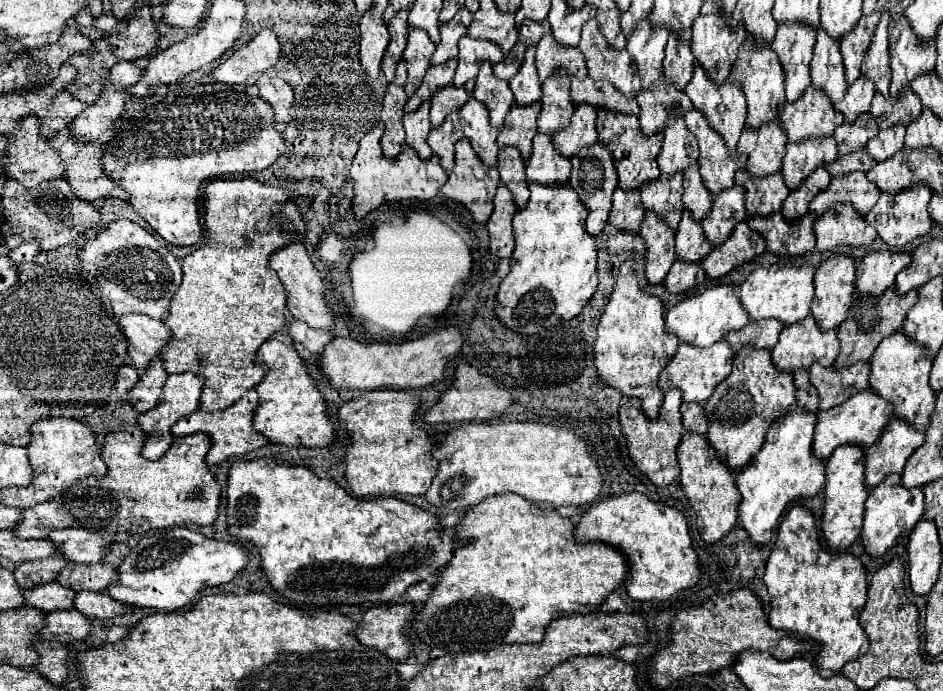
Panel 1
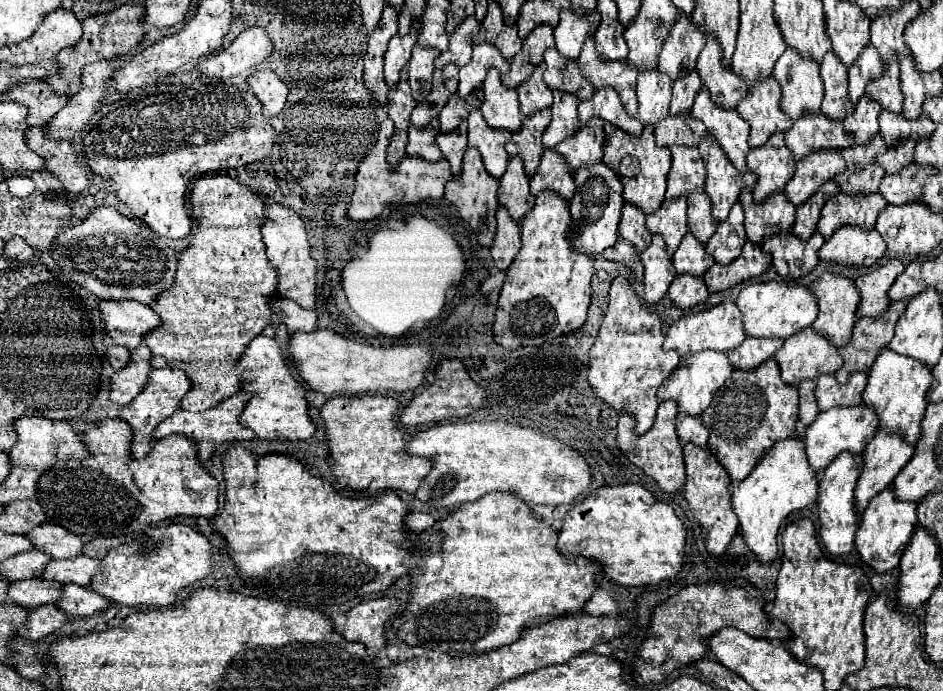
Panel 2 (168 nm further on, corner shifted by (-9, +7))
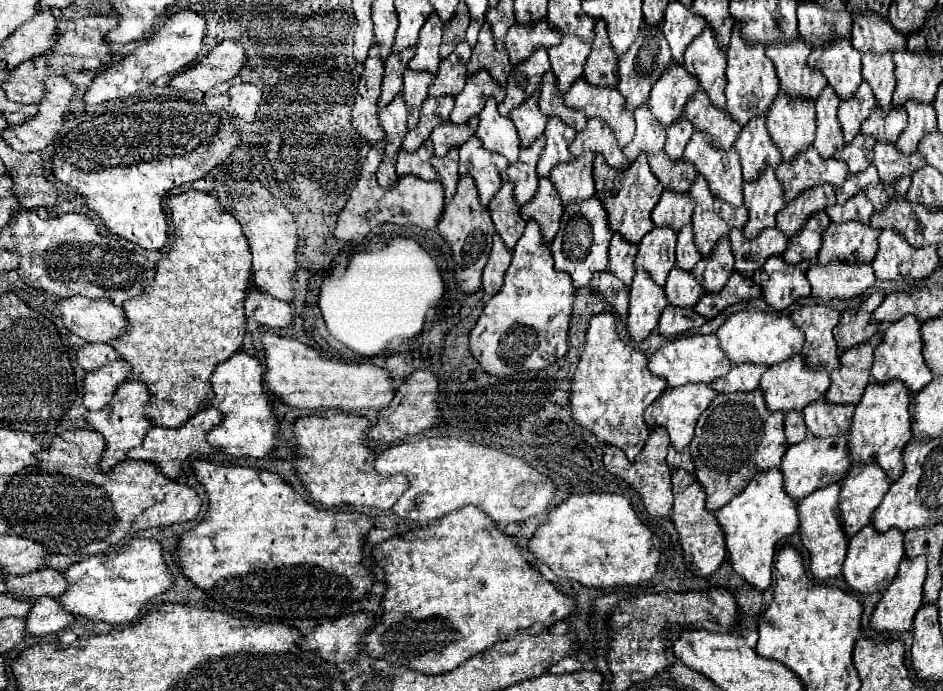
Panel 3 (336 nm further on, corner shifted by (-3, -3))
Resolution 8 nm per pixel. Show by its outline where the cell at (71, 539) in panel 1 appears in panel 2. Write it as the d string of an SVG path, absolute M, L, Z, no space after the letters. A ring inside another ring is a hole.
M43 524L27 534L37 550L47 552L51 558L77 558L85 548L83 536L69 532L59 524Z

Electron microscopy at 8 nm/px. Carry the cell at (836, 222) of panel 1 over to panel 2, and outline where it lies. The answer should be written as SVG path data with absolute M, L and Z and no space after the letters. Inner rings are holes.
M843 226L819 250L821 260L833 260L849 266L871 266L885 254L883 238L877 230L863 230L859 226Z

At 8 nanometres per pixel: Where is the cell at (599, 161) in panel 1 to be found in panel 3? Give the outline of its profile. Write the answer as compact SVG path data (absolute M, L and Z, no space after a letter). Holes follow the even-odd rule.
M597 198L583 200L581 204L569 204L561 218L561 228L551 242L551 254L555 260L555 268L567 272L573 280L575 288L585 288L595 272L607 270L609 264L609 240L613 232L609 230L609 222L605 220L605 208Z

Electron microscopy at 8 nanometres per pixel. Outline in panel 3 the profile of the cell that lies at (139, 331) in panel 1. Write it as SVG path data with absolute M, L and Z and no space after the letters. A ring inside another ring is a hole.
M71 296L57 304L59 316L67 330L87 342L107 342L121 336L127 328L127 318L111 300L89 300L85 296Z

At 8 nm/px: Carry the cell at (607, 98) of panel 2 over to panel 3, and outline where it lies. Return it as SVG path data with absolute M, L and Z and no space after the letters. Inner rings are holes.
M591 118L587 122L587 128L581 134L577 134L575 142L571 144L573 158L579 158L587 150L601 154L605 162L615 170L625 170L629 166L623 152L617 148L617 138L609 130L609 126L605 126L605 122L601 122L599 118Z

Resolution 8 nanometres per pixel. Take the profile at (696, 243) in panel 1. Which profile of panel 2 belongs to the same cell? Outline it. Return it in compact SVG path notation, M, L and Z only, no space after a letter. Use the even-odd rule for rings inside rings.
M687 232L681 240L681 246L673 254L673 266L677 274L703 276L713 264L715 264L715 258L707 254L705 244L699 244L699 240L695 240L691 232Z

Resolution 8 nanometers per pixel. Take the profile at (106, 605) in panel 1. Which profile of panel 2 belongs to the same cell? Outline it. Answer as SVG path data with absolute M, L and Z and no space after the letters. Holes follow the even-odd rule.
M65 584L65 594L57 602L57 606L71 618L85 618L99 610L105 610L111 604L111 600L103 600L97 592L91 592L87 586L79 584Z

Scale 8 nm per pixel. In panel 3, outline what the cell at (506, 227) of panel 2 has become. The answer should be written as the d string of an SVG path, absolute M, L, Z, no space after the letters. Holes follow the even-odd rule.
M495 234L493 236L491 256L489 256L489 262L483 270L483 292L493 296L501 290L503 278L505 278L505 272L507 272L509 264L511 264L511 250L507 250L503 240Z

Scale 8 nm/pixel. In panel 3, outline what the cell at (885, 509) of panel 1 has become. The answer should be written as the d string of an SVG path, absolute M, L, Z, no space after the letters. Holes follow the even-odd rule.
M869 524L849 540L847 558L843 564L843 578L853 592L859 592L859 594L883 592L893 582L903 556L905 556L903 534L899 530L889 530L885 534L879 534Z

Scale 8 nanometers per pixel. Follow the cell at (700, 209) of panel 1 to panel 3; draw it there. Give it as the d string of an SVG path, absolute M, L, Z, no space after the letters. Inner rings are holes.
M691 224L683 226L677 234L677 266L685 272L691 272L693 266L701 260L701 254L697 254L697 248L693 244L693 230Z

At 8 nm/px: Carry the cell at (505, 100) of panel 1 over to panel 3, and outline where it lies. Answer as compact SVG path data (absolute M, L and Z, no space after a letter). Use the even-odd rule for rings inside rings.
M489 98L483 112L479 114L479 128L475 136L481 140L481 146L489 152L497 152L509 160L509 164L519 158L519 136L511 118L503 118L497 112L497 102Z

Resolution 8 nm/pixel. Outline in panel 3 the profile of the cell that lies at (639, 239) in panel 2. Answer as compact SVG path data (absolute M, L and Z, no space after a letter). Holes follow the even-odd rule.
M613 234L611 238L611 246L609 246L609 272L615 274L627 288L633 280L635 268L635 254L637 254L637 246L635 244L627 244L621 240L619 234Z

